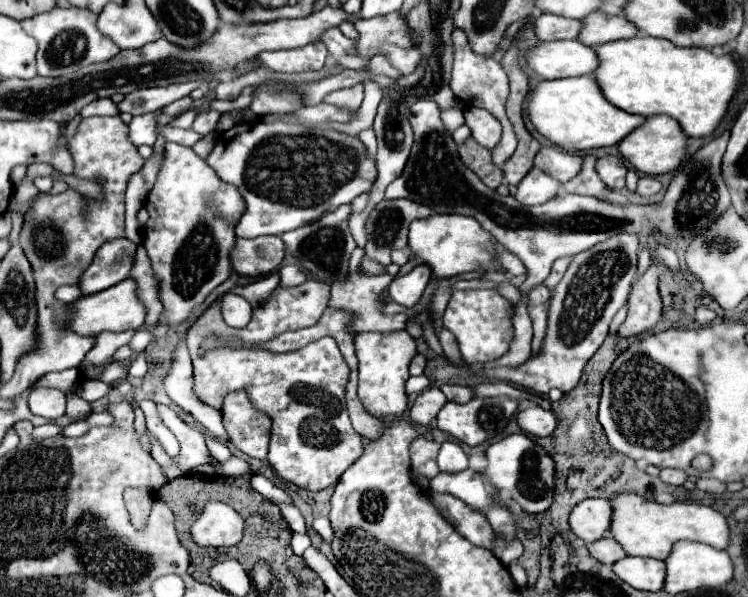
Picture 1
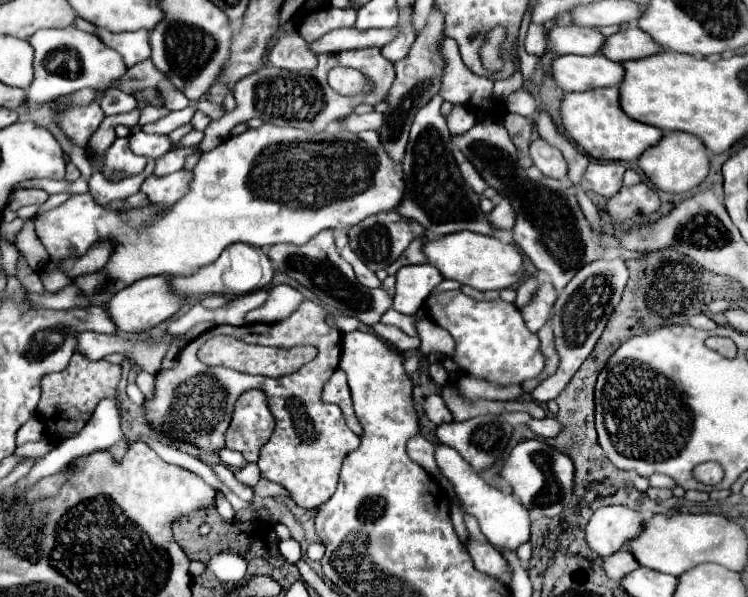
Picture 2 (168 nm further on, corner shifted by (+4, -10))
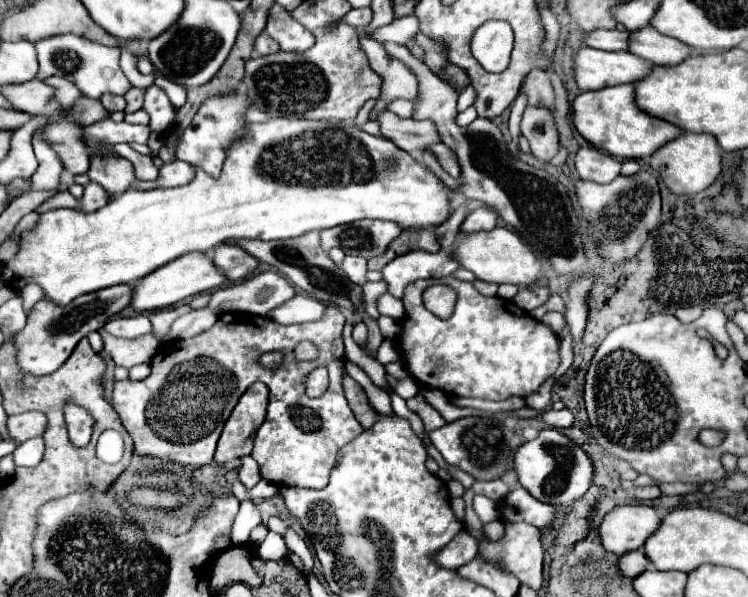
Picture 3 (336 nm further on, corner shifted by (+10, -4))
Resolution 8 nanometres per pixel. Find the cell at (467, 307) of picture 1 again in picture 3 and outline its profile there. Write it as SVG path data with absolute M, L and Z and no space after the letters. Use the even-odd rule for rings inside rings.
M446 276L442 280L416 280L410 286L406 286L402 296L406 314L400 320L400 332L398 332L398 348L402 350L402 360L406 362L406 370L412 378L416 378L420 384L442 390L446 394L454 396L476 396L486 400L506 400L510 396L526 398L532 392L538 392L538 388L556 374L558 362L560 362L560 346L558 336L544 324L534 320L526 310L518 308L512 300L504 298L488 298L482 296L472 282L462 282L454 276ZM434 284L446 284L454 288L458 294L456 308L450 318L442 320L430 310L426 310L422 302L422 292L428 286Z

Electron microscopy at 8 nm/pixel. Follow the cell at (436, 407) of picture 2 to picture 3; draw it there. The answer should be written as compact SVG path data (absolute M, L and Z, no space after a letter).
M416 396L416 398L408 400L408 406L410 406L412 412L416 412L416 414L422 418L426 432L432 432L432 430L436 430L438 426L444 426L444 424L446 424L444 418L442 418L422 396Z

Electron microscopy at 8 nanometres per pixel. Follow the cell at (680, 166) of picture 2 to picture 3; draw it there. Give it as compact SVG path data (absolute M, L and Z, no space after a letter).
M684 132L676 140L662 146L650 158L650 166L660 174L660 178L674 194L698 194L698 192L704 192L708 186L712 186L720 176L722 172L720 156L722 156L722 148L718 146L712 134Z

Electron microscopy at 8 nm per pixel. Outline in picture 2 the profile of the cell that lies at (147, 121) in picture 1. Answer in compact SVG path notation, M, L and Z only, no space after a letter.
M116 138L114 144L104 154L104 176L112 176L114 172L124 172L126 176L134 176L144 170L146 156L136 156L128 148L128 138Z

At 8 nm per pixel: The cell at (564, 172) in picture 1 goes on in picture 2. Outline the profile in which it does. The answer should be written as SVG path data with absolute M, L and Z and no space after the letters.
M530 146L530 156L534 166L548 178L556 178L562 180L566 178L568 172L568 164L562 156L562 152L554 146Z

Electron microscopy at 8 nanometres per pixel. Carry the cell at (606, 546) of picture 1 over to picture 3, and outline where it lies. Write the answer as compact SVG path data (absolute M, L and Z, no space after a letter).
M632 550L624 556L620 556L620 570L628 578L636 578L638 574L642 574L642 570L648 570L648 568L652 568L652 564L646 558L644 550Z

